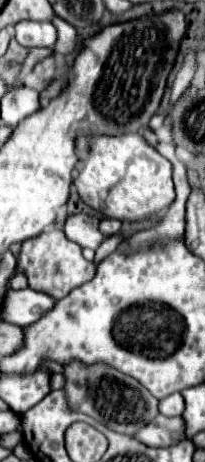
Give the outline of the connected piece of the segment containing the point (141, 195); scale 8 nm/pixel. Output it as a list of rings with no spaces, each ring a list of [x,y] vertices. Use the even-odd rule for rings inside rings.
[[[125,134],[121,138],[97,136],[91,140],[89,156],[73,182],[87,206],[107,218],[117,218],[121,222],[149,220],[171,206],[175,200],[171,180],[173,166],[139,134]]]

